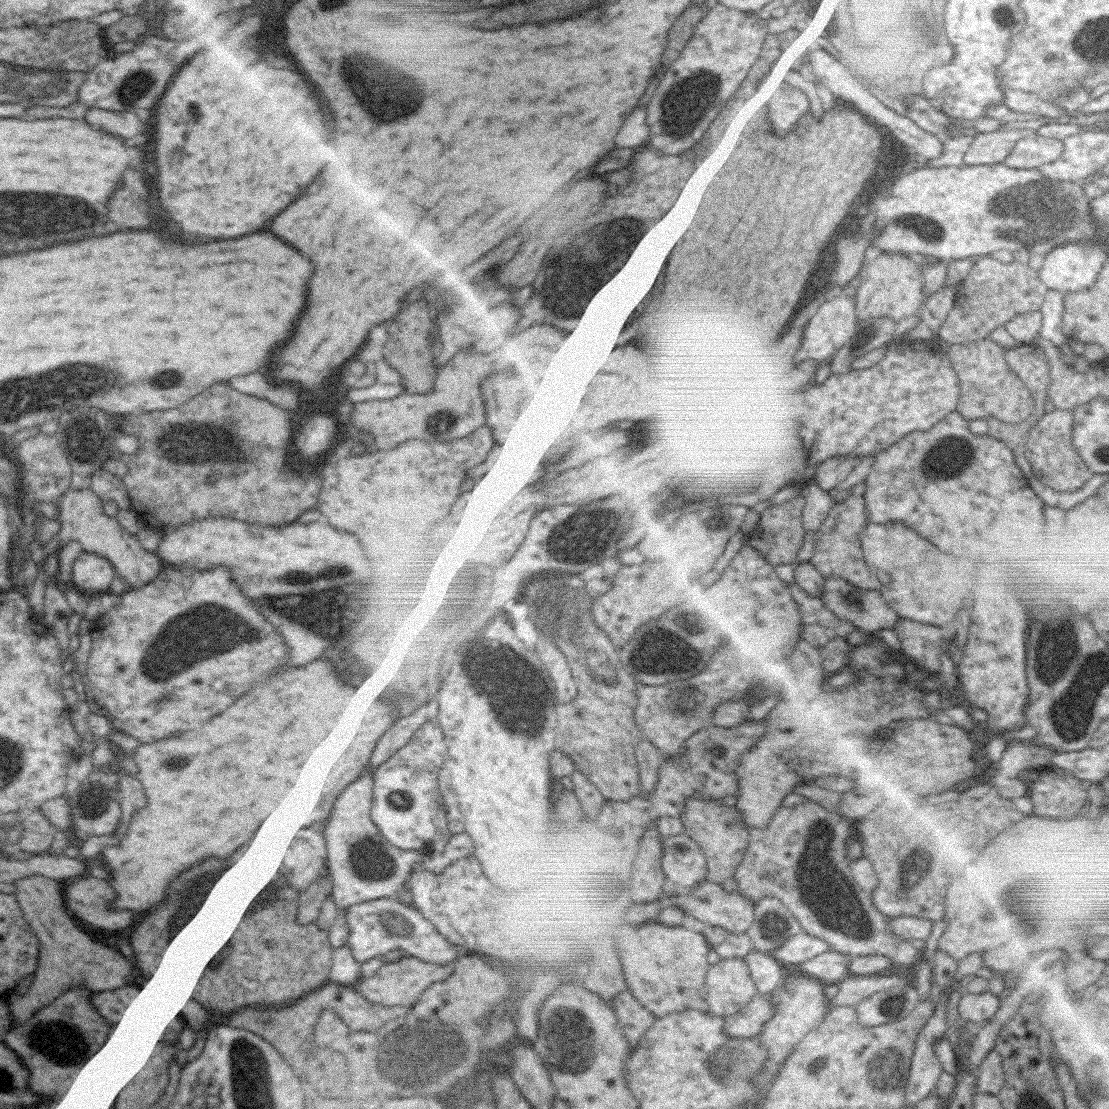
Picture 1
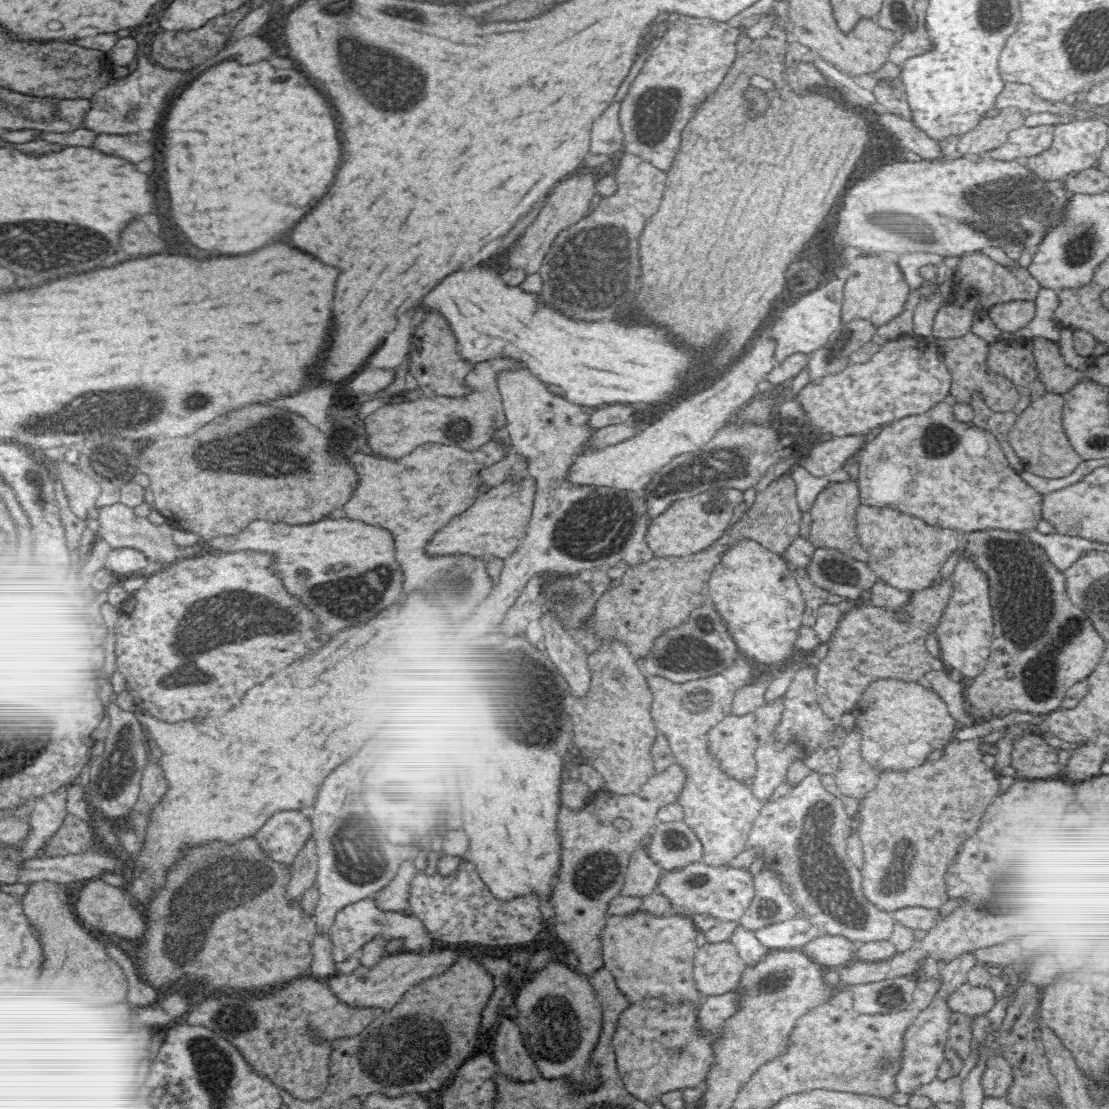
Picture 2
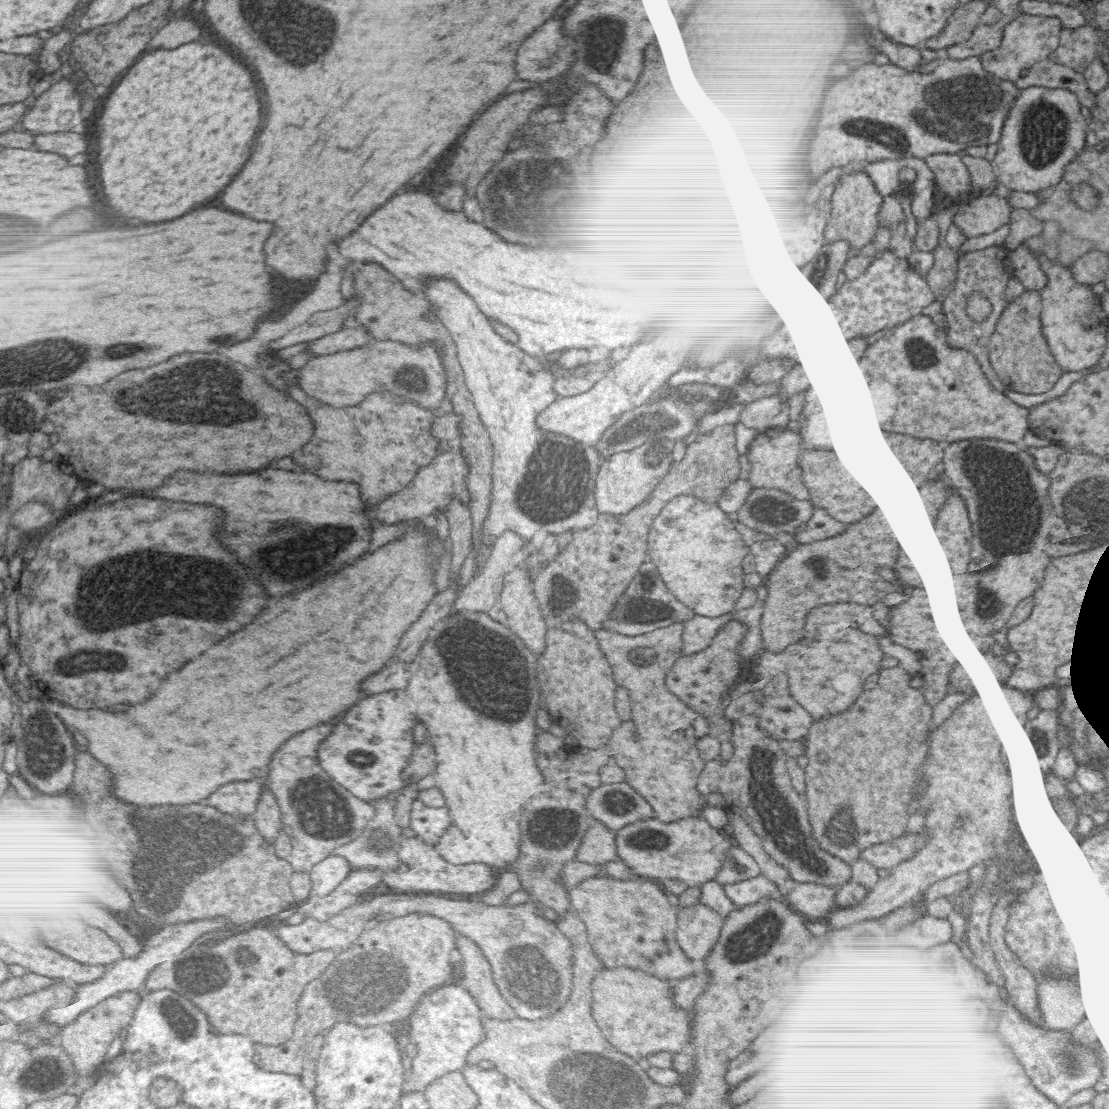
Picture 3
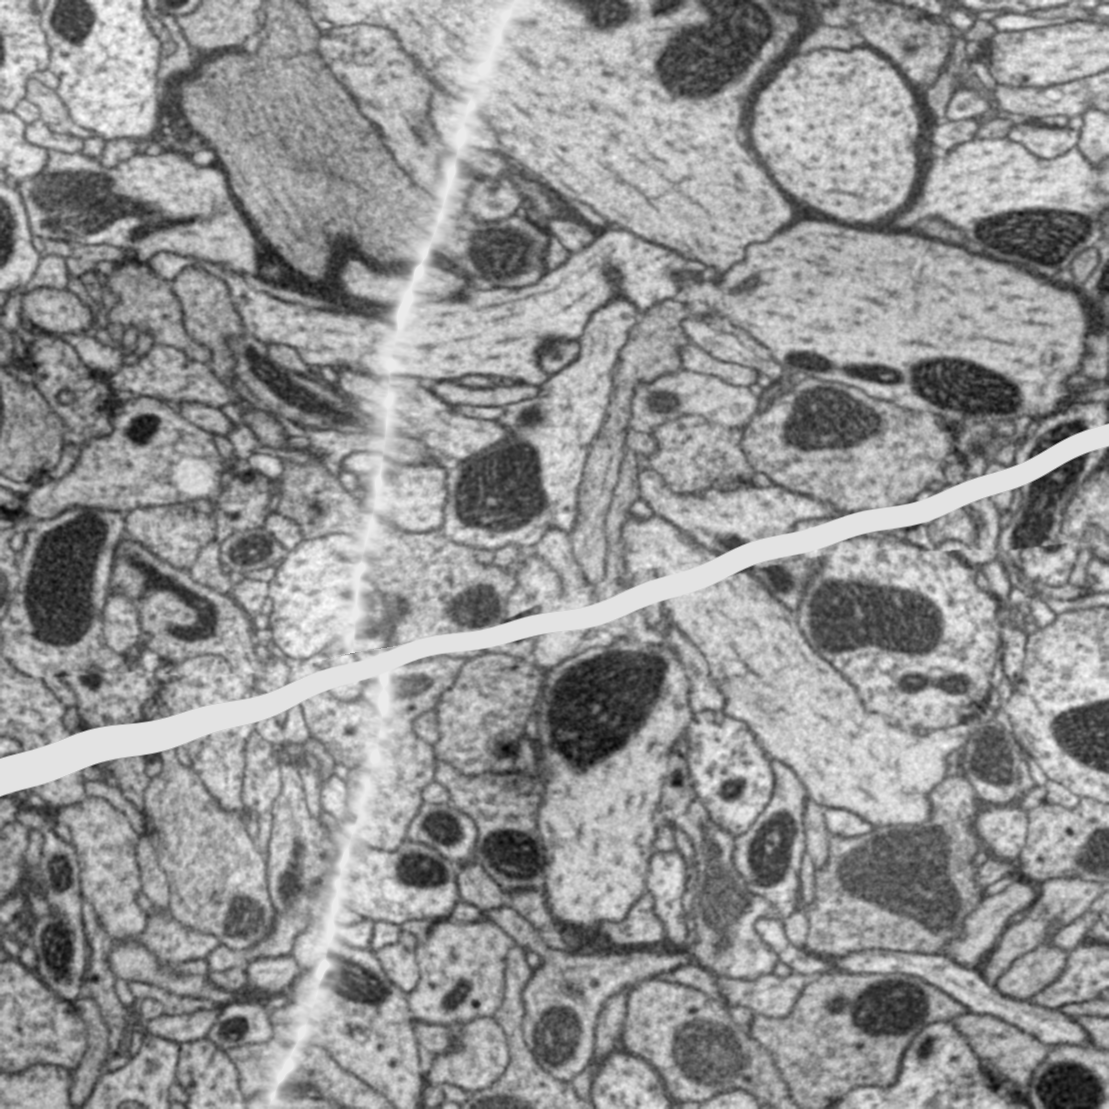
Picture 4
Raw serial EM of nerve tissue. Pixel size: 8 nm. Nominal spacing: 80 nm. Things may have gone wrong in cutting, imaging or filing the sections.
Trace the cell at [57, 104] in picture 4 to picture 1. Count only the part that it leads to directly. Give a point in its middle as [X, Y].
[994, 147]

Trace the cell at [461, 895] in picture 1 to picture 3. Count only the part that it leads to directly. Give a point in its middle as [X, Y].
[424, 871]

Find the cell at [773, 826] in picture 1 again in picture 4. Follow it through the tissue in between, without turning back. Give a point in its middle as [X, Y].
[298, 847]

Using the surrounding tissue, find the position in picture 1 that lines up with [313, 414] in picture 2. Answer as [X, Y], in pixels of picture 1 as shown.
[289, 403]

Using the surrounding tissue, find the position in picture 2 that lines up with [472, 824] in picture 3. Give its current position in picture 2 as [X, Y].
[489, 871]

